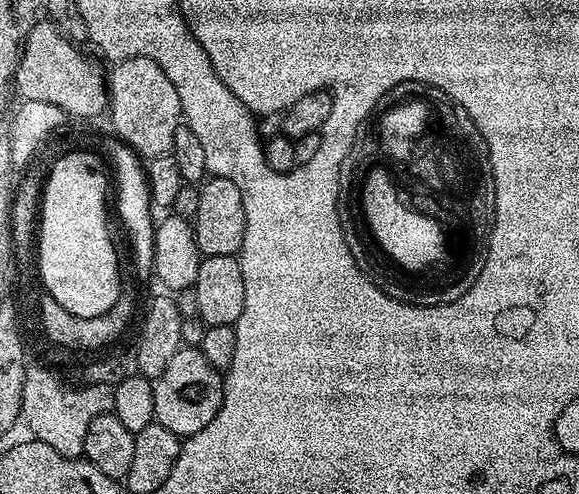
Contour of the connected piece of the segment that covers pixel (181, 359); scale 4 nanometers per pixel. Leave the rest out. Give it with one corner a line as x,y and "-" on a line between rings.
197,347
179,348
172,362
164,366
164,374
153,381
155,421
179,438
196,435
216,418
216,410
222,405
223,383
223,373
211,366

